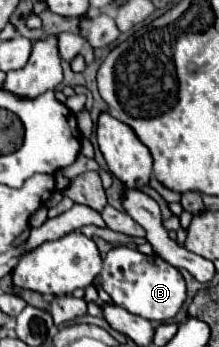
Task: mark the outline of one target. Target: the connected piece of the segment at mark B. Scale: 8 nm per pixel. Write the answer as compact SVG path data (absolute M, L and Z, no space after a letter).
M125 245L113 247L107 253L103 261L101 283L115 305L127 309L133 315L139 315L147 321L157 321L157 323L163 323L175 317L187 297L185 281L173 265L169 265L167 261L163 261L157 255L151 255L151 257L141 255L139 251L125 247Z

